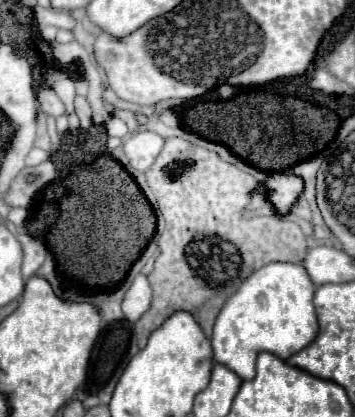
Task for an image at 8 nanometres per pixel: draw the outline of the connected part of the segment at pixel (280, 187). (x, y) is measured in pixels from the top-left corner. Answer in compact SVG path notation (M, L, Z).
M267 174L263 184L269 192L269 202L279 214L289 212L303 192L303 180L293 174Z

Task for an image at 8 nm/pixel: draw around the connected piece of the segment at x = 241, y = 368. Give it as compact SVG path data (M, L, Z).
M273 262L257 272L253 272L241 288L223 304L215 326L213 326L213 360L233 370L241 380L251 380L255 376L255 360L259 352L271 352L281 360L287 360L293 356L293 352L299 352L305 348L305 344L313 342L313 336L317 336L317 312L313 308L313 292L317 286L313 280L309 280L309 274L305 272L303 264L289 264L289 262Z

